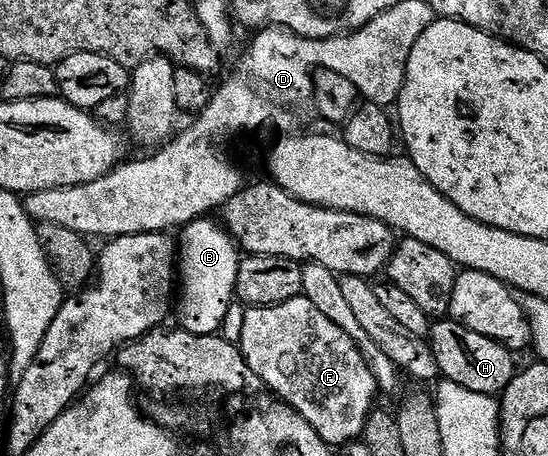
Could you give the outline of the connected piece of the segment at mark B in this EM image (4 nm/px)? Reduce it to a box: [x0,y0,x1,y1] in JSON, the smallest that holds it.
[176,219,240,335]

